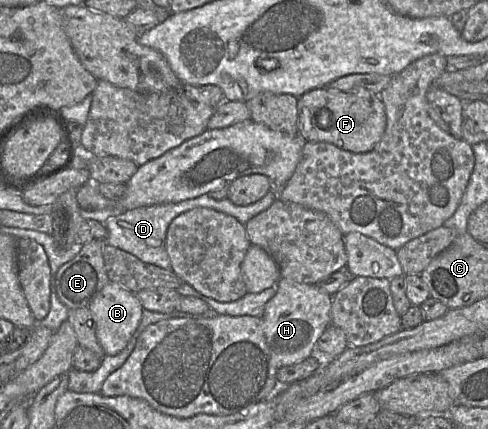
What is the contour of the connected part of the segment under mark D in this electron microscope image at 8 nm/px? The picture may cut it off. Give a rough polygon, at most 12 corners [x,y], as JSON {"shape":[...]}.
{"shape":[[204,194],[138,207],[102,223],[105,243],[143,262],[172,269],[166,234],[178,215],[204,207],[245,225],[277,198],[237,206]]}

